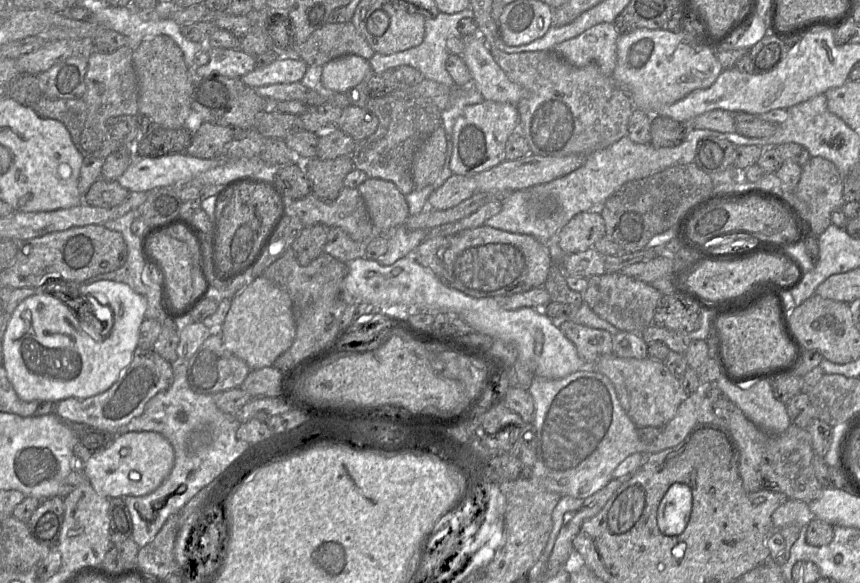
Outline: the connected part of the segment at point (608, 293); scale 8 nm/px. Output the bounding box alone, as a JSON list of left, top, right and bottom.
[581,272,662,332]

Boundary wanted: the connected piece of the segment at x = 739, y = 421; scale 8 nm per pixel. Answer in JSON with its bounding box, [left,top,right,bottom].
[728,402,823,502]

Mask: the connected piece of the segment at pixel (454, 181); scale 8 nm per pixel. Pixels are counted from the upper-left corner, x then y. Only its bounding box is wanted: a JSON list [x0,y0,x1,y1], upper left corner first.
[428,174,476,210]

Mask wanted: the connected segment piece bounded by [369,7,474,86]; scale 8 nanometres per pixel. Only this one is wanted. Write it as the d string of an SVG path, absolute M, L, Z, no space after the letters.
M471 7L454 14L439 12L435 17L426 18L425 36L423 41L418 46L391 55L374 53L369 59L372 72L378 74L388 69L396 69L399 66L407 65L417 69L425 79L433 80L447 86L454 86L454 81L446 69L446 60L450 54L447 50L446 40L450 36L469 36L461 35L458 31L458 23L463 18L474 18Z

